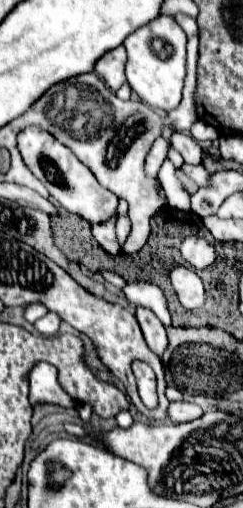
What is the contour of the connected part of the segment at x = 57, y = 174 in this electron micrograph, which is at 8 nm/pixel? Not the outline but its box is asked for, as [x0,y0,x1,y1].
[18,127,118,225]

